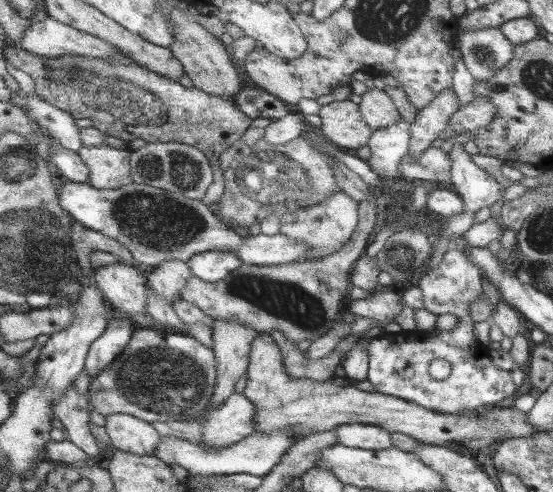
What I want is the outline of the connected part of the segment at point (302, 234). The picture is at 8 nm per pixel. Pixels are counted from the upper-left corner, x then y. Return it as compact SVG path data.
M341 191L335 192L330 199L319 205L281 216L280 233L289 239L304 241L308 245L306 259L309 261L315 261L339 251L357 233L357 230L357 201Z

